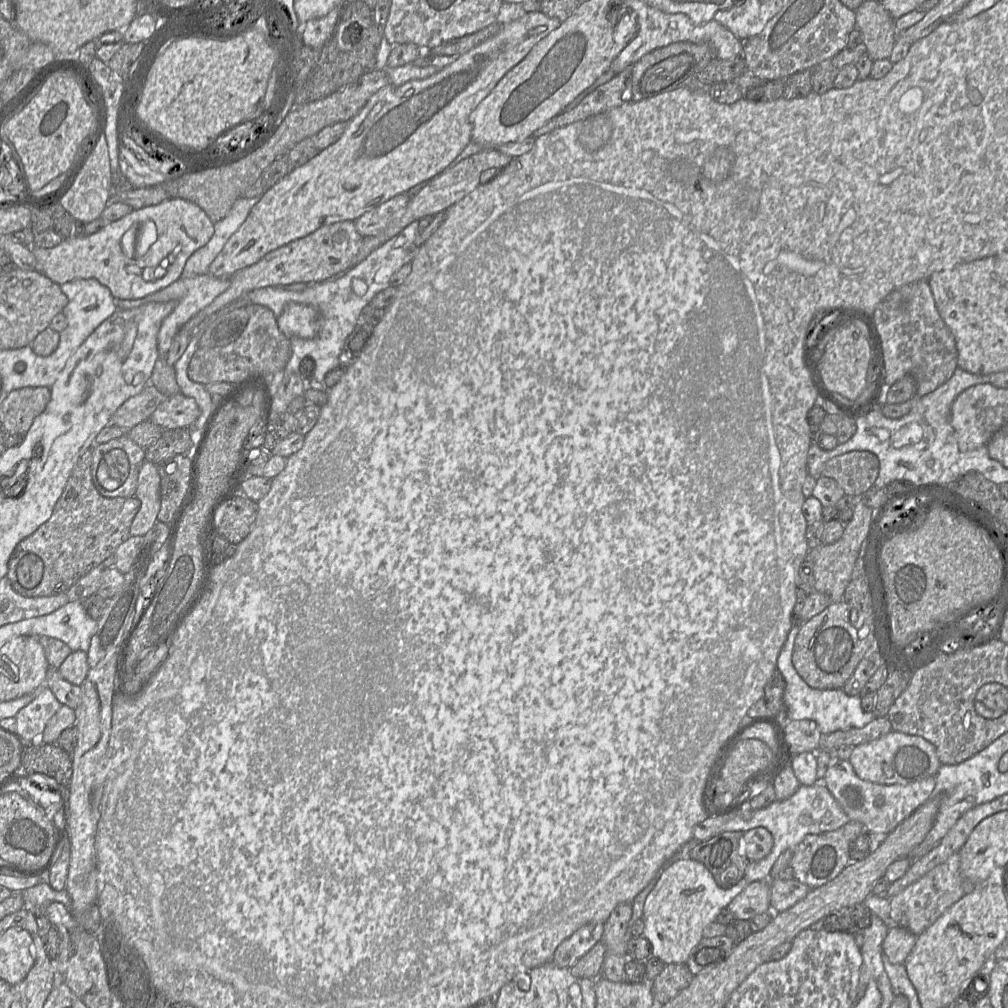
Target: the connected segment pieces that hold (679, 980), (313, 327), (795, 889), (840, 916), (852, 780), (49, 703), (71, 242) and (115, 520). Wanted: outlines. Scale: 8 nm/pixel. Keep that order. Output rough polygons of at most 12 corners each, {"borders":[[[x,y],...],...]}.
{"borders":[[[683,963],[666,964],[649,983],[654,1007],[686,988],[693,974]],[[288,303],[277,317],[287,337],[312,339],[319,312]],[[770,878],[770,912],[783,912],[810,888],[797,879]],[[858,903],[833,911],[810,928],[851,935],[871,924]],[[831,756],[823,783],[850,820],[886,837],[935,778],[881,785]],[[48,686],[15,716],[22,744],[37,740],[61,706]],[[168,198],[93,234],[32,246],[59,285],[96,279],[135,300],[179,280],[212,238]],[[92,452],[15,547],[26,597],[67,592],[130,537],[136,497],[106,498]]]}

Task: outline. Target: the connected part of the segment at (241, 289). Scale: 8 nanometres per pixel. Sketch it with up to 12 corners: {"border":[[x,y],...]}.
{"border":[[328,224],[267,253],[181,327],[173,366],[202,322],[252,290],[345,273],[364,237]]}

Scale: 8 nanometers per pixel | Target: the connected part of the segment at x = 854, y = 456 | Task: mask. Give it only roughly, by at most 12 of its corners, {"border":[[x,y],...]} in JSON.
{"border":[[853,450],[831,458],[822,476],[845,494],[875,487],[878,459]]}

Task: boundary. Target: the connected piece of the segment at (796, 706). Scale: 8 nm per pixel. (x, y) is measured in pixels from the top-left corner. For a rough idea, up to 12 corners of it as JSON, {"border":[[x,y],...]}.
{"border":[[796,621],[777,660],[789,720],[822,734],[858,729],[873,712],[843,689],[810,687],[792,663]]}

